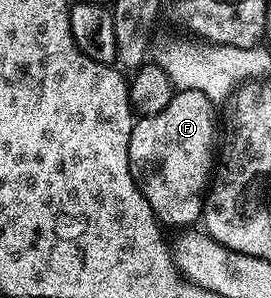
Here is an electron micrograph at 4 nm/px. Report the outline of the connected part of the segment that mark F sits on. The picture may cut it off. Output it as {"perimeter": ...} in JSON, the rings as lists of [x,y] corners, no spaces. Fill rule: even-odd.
{"perimeter":[[[176,89],[161,112],[136,121],[129,136],[129,168],[160,223],[191,228],[200,221],[216,154],[217,106],[205,92]]]}

